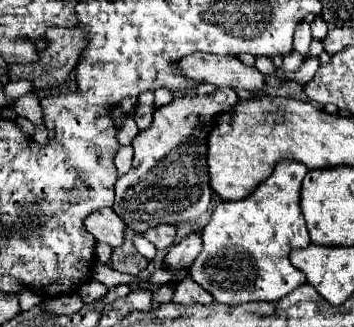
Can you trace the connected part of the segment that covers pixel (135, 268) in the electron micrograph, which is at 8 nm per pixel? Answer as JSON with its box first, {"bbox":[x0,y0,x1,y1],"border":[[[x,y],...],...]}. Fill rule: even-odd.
{"bbox":[107,233,149,275],"border":[[[125,233],[125,243],[113,251],[107,265],[115,271],[137,275],[139,271],[143,271],[149,265],[149,261],[133,247],[133,235]]]}

